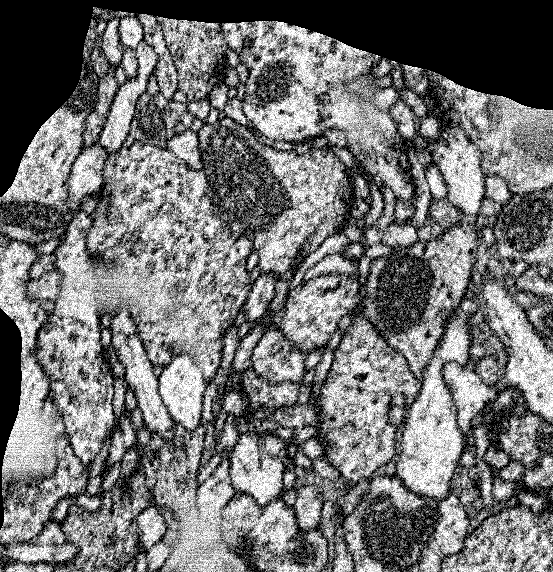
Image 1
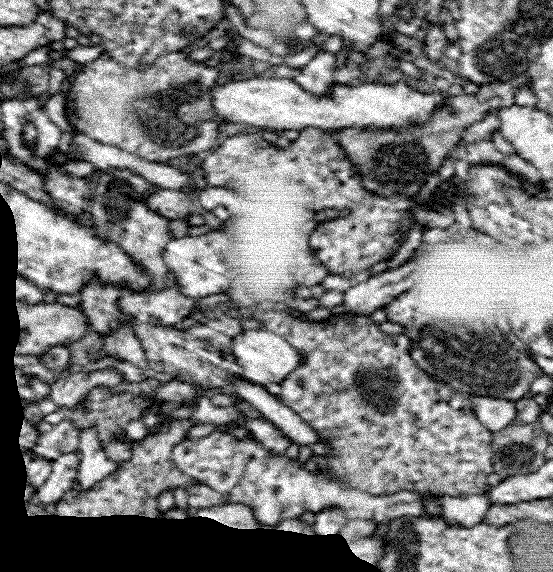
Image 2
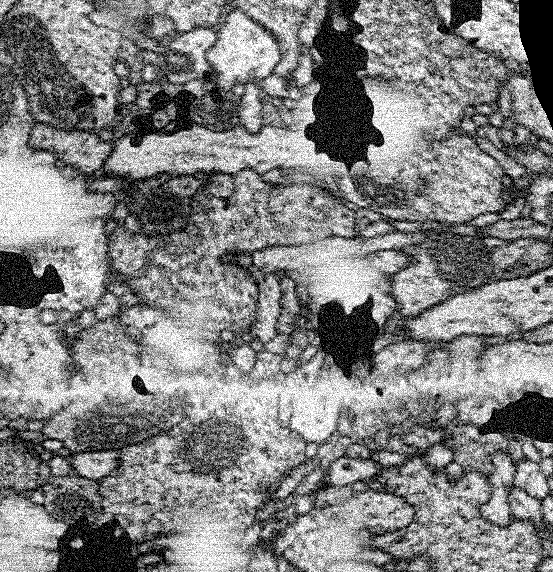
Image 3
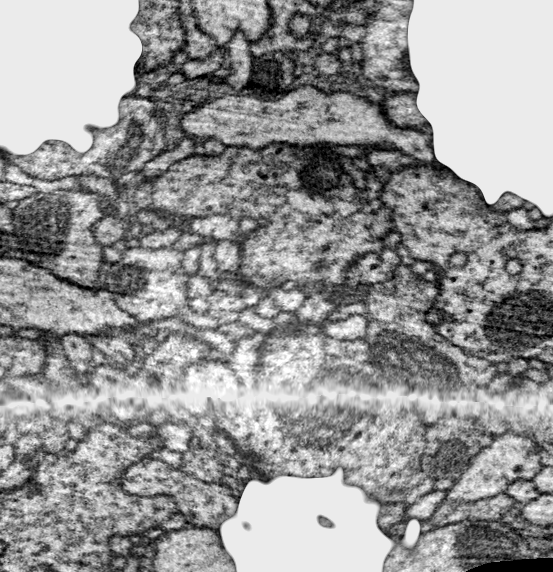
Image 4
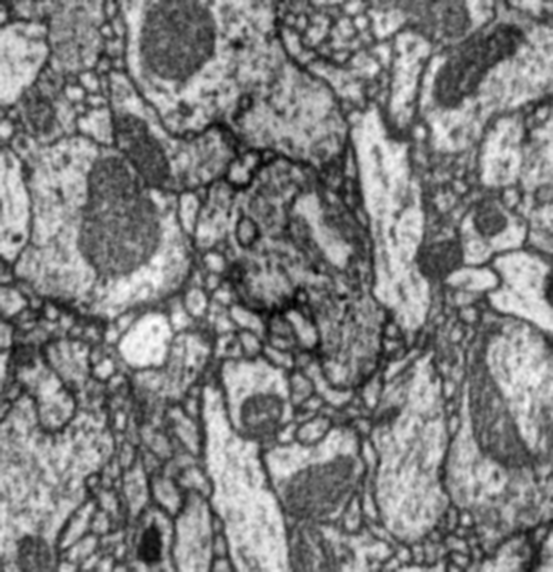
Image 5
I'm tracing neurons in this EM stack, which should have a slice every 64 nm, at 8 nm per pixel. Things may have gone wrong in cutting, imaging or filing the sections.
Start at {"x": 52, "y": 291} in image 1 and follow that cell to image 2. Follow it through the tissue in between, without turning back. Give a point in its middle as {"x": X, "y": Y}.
{"x": 328, "y": 523}

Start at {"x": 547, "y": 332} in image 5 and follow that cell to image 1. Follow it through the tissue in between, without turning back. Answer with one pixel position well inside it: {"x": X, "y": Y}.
{"x": 552, "y": 387}

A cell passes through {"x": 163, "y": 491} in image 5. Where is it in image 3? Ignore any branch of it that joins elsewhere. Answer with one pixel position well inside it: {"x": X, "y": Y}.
{"x": 466, "y": 348}

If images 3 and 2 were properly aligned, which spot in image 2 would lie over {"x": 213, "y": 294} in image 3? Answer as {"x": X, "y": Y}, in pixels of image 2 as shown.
{"x": 356, "y": 241}

